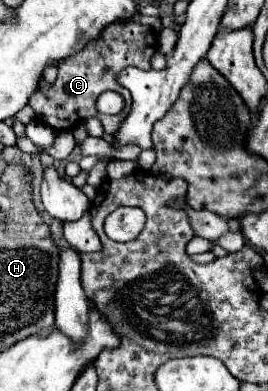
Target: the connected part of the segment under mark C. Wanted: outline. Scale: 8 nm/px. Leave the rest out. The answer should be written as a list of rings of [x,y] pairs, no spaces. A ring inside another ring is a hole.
[[[138,22],[110,24],[104,30],[100,40],[90,42],[82,52],[70,56],[68,60],[64,60],[58,66],[58,80],[56,80],[54,86],[46,86],[44,82],[40,84],[38,92],[30,98],[30,106],[34,108],[36,118],[42,120],[44,124],[52,126],[52,128],[68,130],[68,128],[74,126],[74,114],[76,114],[76,124],[90,118],[90,116],[96,116],[98,120],[108,122],[106,128],[112,128],[112,130],[108,130],[108,134],[116,134],[116,128],[120,128],[120,120],[124,120],[124,116],[128,116],[128,108],[132,104],[130,92],[124,90],[122,86],[118,86],[116,74],[120,70],[124,70],[126,66],[136,66],[140,70],[150,70],[150,58],[156,52],[154,38],[156,38],[154,30],[148,28],[148,26],[142,26]],[[106,90],[114,90],[114,92],[122,94],[124,100],[126,100],[126,108],[118,116],[112,116],[112,120],[110,120],[110,116],[104,118],[96,110],[96,100]]]

